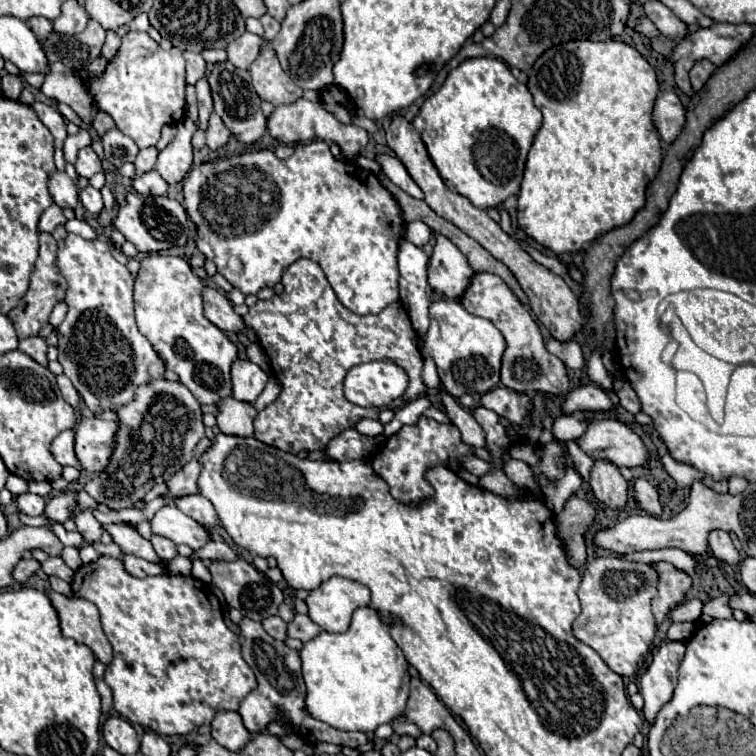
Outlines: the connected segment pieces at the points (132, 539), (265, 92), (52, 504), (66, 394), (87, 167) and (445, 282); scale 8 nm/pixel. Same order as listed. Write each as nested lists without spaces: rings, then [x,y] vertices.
[[[102,525],[110,535],[112,541],[126,553],[126,555],[136,555],[148,561],[158,561],[158,555],[152,547],[152,543],[144,537],[138,535],[136,527],[132,525]]]
[[[266,43],[260,47],[260,55],[248,67],[252,75],[252,85],[260,99],[270,101],[272,105],[294,103],[302,97],[302,89],[292,83],[292,79],[280,67],[276,51]]]
[[[76,491],[58,493],[46,503],[44,517],[48,521],[54,521],[54,523],[64,523],[64,521],[72,519],[72,513],[74,513],[76,505],[78,505],[78,493]]]
[[[58,375],[56,383],[58,383],[58,389],[60,389],[62,397],[66,399],[66,403],[70,403],[72,407],[76,407],[78,401],[80,401],[80,397],[78,397],[78,391],[74,389],[74,385],[70,383],[70,379],[66,375]]]
[[[84,147],[78,151],[78,159],[76,159],[74,167],[76,167],[76,173],[86,179],[90,179],[94,173],[102,171],[102,163],[92,147]]]
[[[436,237],[436,247],[428,265],[428,285],[448,297],[458,299],[474,275],[466,257],[446,237]]]

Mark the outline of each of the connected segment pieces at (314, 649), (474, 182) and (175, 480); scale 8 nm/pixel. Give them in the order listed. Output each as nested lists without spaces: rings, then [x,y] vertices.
[[[360,607],[352,615],[350,629],[346,633],[328,633],[320,631],[314,639],[306,641],[300,649],[302,659],[302,679],[306,685],[306,711],[336,727],[338,731],[362,731],[374,733],[378,725],[392,723],[406,709],[408,701],[408,663],[388,633],[388,627],[380,621],[378,613],[372,607]]]
[[[478,57],[462,61],[456,69],[448,73],[444,85],[422,103],[418,117],[414,117],[412,121],[446,187],[454,193],[468,197],[480,209],[496,207],[504,199],[520,191],[526,155],[536,131],[540,129],[540,123],[542,115],[532,103],[528,87],[516,81],[506,63],[496,57]]]
[[[192,459],[190,463],[186,463],[166,485],[166,493],[164,497],[170,497],[170,499],[178,499],[178,497],[184,497],[184,495],[194,495],[198,493],[196,489],[196,479],[198,479],[198,473],[200,473],[200,463],[196,459]]]

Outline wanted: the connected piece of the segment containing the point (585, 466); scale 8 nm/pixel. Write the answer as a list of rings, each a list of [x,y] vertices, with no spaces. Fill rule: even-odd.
[[[568,441],[568,443],[566,443],[566,449],[568,449],[568,455],[570,455],[570,459],[572,459],[574,469],[580,473],[582,479],[588,479],[594,461],[592,461],[592,459],[590,459],[574,441]]]

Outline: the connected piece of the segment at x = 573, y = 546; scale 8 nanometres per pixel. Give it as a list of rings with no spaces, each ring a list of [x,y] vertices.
[[[572,495],[566,501],[564,511],[558,515],[560,537],[566,545],[568,559],[574,567],[582,567],[586,563],[586,539],[584,539],[584,535],[590,529],[594,515],[596,515],[594,505],[586,499],[576,497],[576,495]]]

